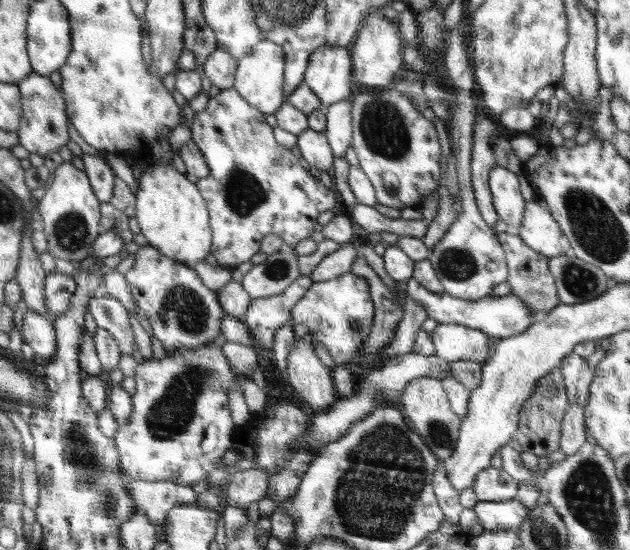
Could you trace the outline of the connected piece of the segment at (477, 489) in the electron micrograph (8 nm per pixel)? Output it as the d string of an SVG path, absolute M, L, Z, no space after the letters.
M488 467L481 470L471 486L478 501L502 501L515 499L519 482L502 468Z

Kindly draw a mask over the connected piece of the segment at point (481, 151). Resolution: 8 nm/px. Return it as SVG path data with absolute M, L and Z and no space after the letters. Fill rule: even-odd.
M482 115L475 123L473 134L473 149L471 162L471 183L474 191L476 206L480 211L482 220L492 229L492 226L499 221L496 209L493 205L493 196L489 189L488 179L489 170L496 166L502 166L508 170L515 172L523 172L524 163L516 158L516 154L512 150L509 134L502 126L498 126L486 115Z

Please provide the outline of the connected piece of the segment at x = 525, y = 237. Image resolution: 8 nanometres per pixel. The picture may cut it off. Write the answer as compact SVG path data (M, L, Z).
M534 200L525 202L518 234L526 246L547 257L571 253L570 241L555 217Z

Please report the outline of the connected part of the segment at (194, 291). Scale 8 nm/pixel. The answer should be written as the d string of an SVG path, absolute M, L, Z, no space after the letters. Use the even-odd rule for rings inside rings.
M150 245L142 246L135 255L136 261L125 274L125 279L135 303L148 316L152 336L162 342L166 352L212 343L221 333L221 320L225 315L216 292L202 282L193 268L170 260L167 256L160 256Z

